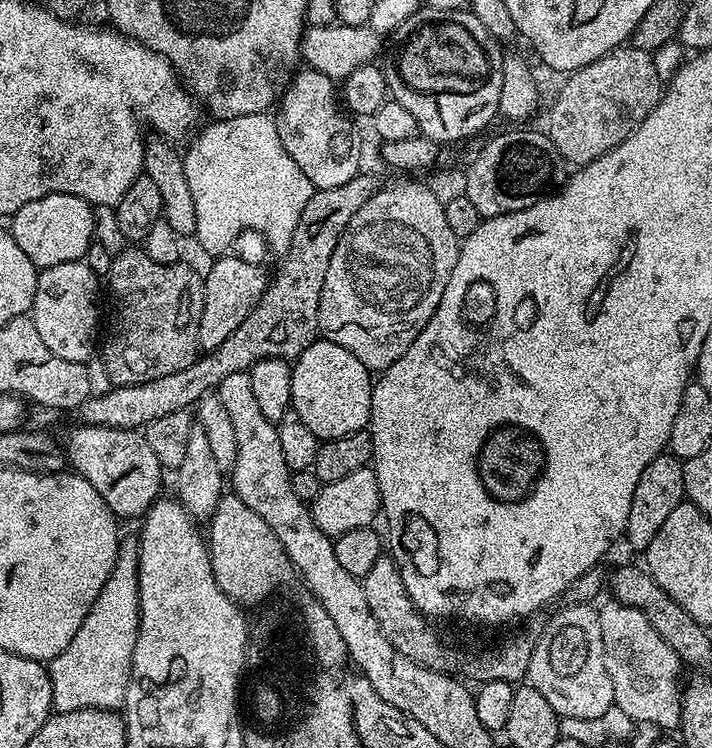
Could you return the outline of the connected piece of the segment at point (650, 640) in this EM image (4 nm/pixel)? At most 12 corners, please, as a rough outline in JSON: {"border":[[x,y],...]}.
{"border":[[599,605],[613,705],[679,729],[681,660],[642,610]]}

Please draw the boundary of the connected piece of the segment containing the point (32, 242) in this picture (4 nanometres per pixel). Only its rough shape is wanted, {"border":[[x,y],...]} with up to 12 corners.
{"border":[[46,194],[12,213],[37,269],[84,260],[93,205]]}

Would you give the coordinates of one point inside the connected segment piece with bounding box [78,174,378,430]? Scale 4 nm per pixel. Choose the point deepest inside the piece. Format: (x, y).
(285, 320)

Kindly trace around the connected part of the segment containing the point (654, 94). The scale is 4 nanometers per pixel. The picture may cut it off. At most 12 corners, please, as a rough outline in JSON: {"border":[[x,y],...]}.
{"border":[[615,48],[571,73],[546,135],[571,166],[654,110],[653,53]]}

